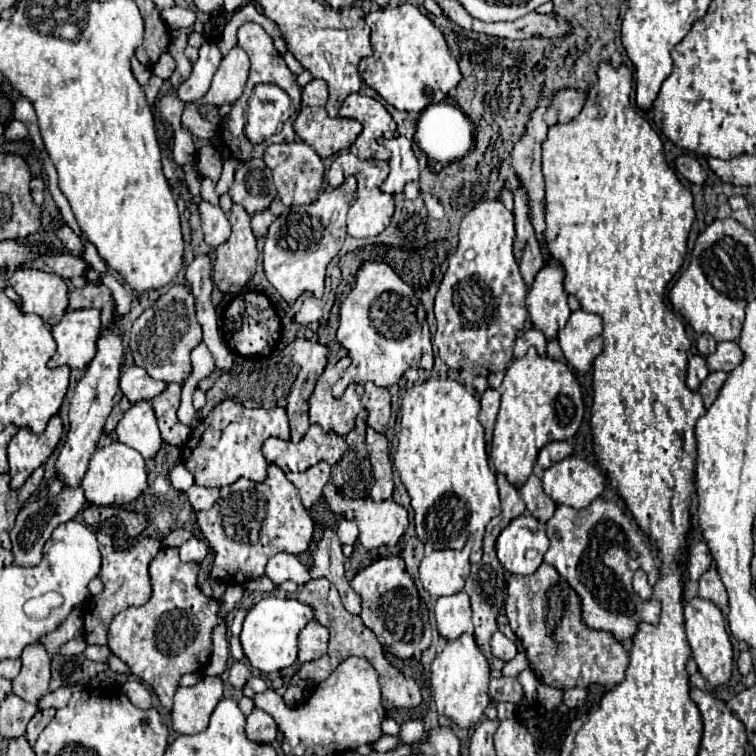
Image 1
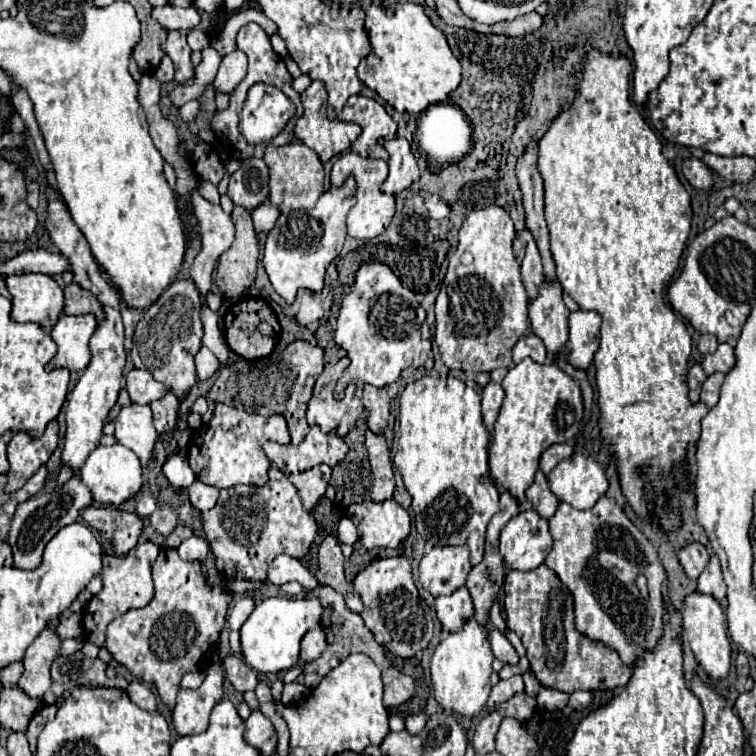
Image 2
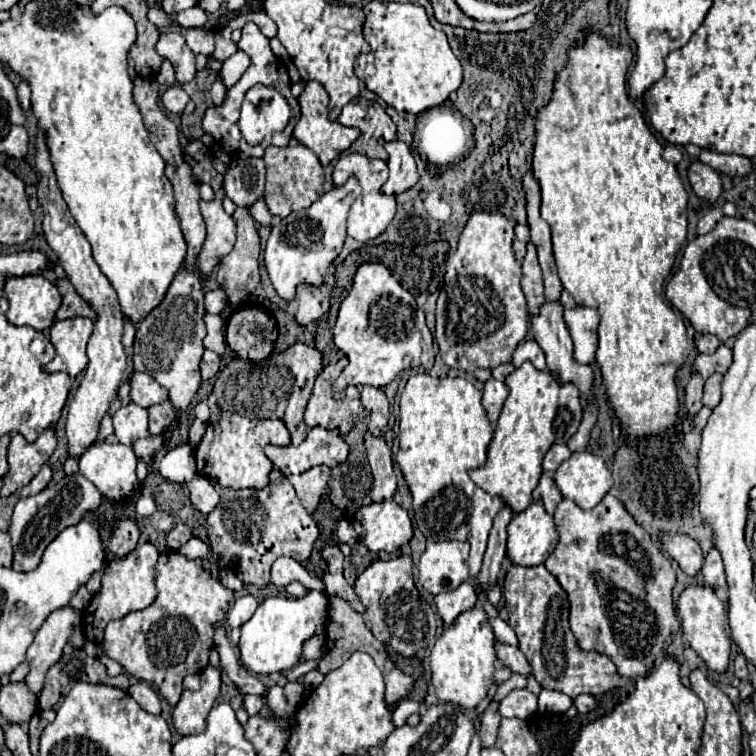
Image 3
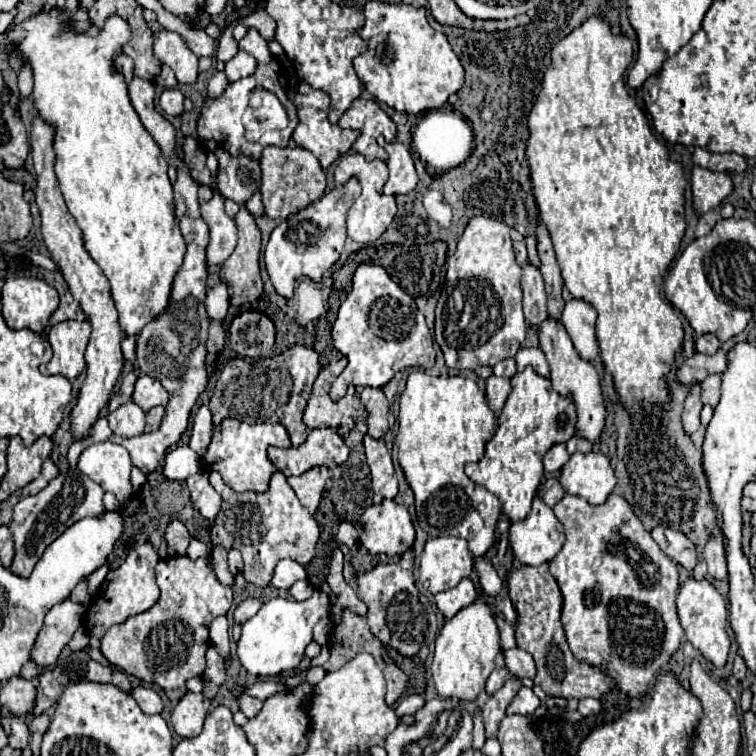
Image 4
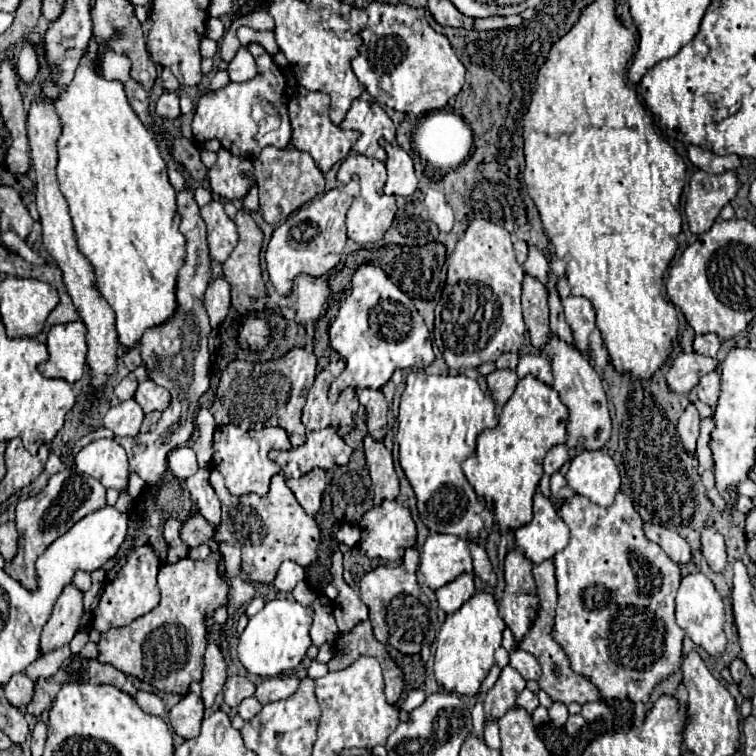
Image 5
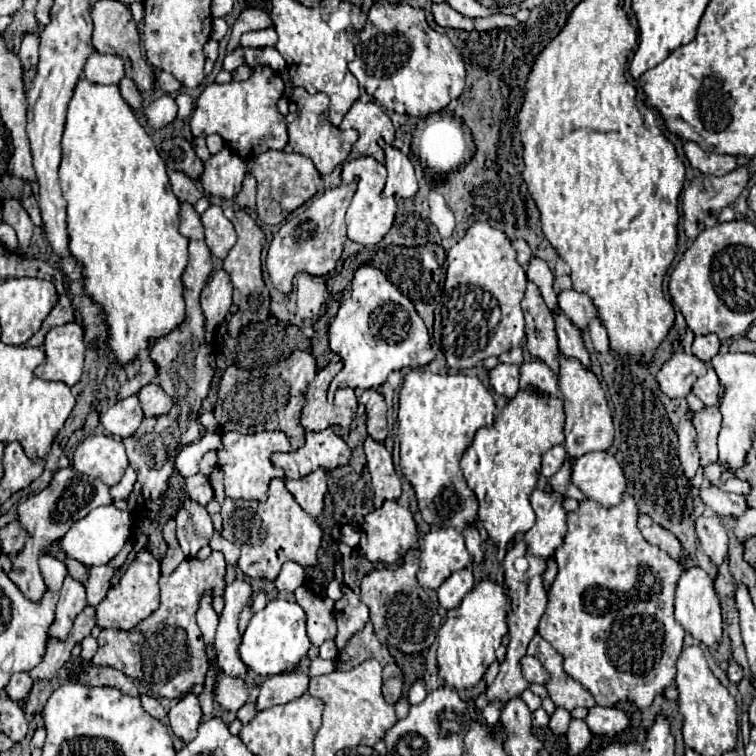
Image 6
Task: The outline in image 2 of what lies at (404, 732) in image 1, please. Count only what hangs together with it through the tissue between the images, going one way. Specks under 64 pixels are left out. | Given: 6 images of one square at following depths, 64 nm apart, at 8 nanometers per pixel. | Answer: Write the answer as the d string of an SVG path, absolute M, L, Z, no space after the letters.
M422 712L410 714L410 716L406 718L406 728L408 728L412 734L418 734L418 732L424 728L424 724L426 724L426 714L422 714Z

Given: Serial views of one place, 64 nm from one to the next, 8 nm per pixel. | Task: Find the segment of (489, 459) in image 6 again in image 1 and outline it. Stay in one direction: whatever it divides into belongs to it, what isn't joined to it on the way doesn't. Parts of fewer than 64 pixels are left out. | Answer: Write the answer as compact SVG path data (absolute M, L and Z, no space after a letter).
M530 350L524 358L510 364L498 390L502 404L492 436L490 460L496 472L508 476L508 480L520 488L532 474L540 448L556 440L568 440L578 432L584 418L582 388L564 364L540 358L536 350Z

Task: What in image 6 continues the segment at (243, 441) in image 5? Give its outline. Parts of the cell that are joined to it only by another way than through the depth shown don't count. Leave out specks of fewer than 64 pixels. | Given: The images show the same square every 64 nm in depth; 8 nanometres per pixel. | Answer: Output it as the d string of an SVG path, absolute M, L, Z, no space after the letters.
M226 432L222 434L224 448L218 452L218 466L224 470L224 484L226 484L226 496L232 500L266 500L268 484L272 478L280 476L280 470L272 466L270 454L272 452L292 452L290 442L284 432L260 432L260 434L238 434L238 432Z

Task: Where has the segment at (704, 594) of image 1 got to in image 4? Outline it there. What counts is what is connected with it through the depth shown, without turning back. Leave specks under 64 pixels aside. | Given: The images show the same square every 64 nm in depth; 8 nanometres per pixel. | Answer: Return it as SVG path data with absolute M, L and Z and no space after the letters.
M716 536L708 538L708 544L704 548L704 560L708 564L708 574L712 578L726 578L728 570L726 570L726 556L724 556L724 542Z

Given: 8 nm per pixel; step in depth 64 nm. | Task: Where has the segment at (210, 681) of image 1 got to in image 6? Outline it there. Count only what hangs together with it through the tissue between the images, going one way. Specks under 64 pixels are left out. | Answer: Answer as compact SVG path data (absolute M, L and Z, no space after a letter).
M192 692L186 694L176 706L170 708L168 720L170 720L170 728L178 738L182 738L184 742L192 740L202 722L202 710L198 698Z

